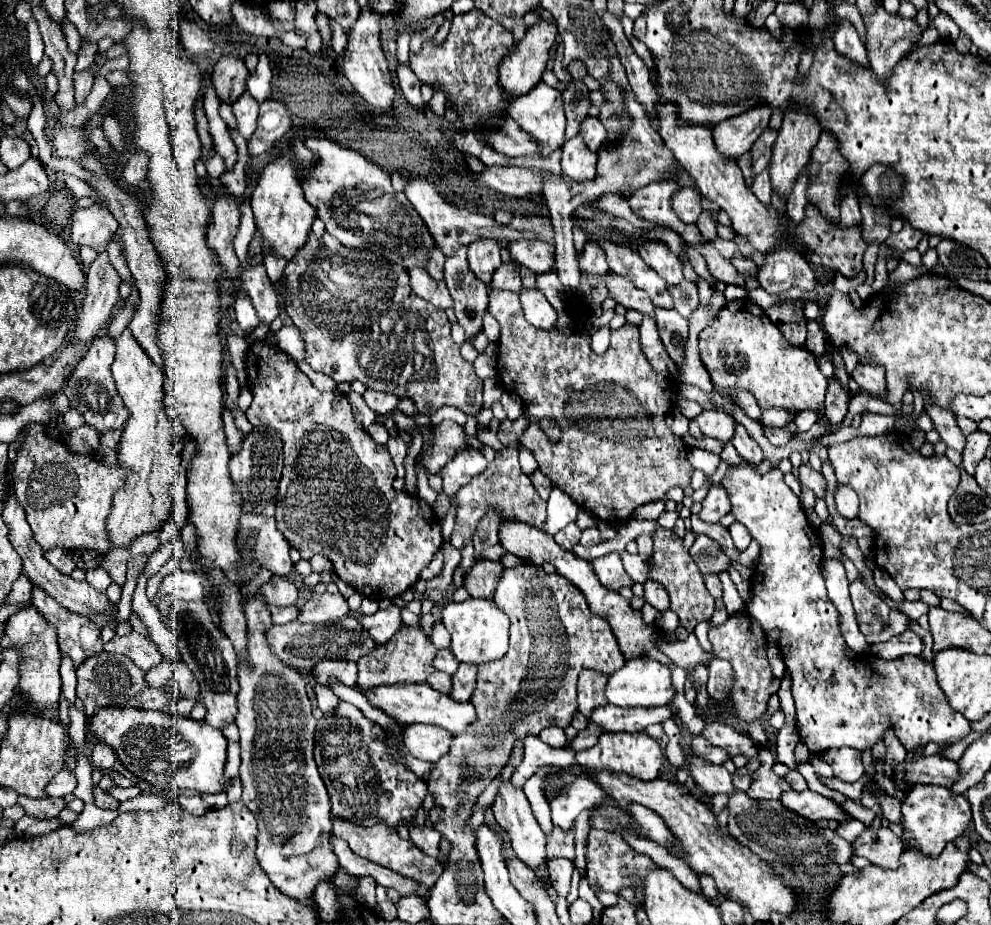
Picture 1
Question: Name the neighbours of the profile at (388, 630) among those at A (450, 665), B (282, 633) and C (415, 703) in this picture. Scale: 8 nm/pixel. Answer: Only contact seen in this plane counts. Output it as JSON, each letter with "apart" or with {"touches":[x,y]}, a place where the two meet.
{"A":"apart","B":{"touches":[367,630]},"C":"apart"}

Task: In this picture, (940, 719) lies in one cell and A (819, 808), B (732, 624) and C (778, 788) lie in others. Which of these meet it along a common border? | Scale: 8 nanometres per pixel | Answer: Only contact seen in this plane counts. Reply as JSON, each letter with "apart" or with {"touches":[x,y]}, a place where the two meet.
{"A":"apart","B":{"touches":[757,623]},"C":"apart"}

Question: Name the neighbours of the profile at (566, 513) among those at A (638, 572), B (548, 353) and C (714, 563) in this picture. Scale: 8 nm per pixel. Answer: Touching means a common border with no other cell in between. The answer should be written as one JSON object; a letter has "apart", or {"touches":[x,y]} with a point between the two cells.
{"A":"apart","B":{"touches":[567,494]},"C":"apart"}

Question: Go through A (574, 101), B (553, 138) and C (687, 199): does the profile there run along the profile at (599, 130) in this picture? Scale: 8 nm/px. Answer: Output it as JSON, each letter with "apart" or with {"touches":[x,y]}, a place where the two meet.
{"A":{"touches":[582,123]},"B":"apart","C":"apart"}

